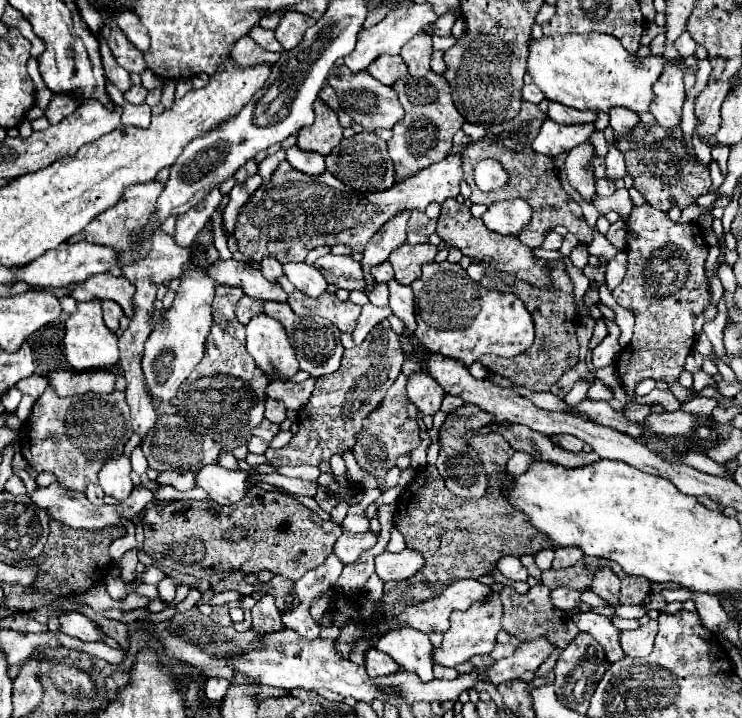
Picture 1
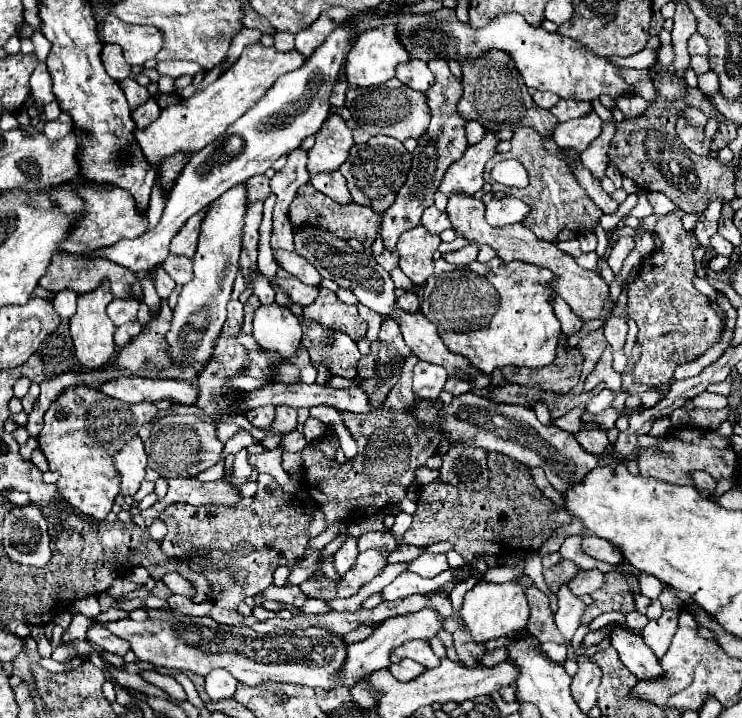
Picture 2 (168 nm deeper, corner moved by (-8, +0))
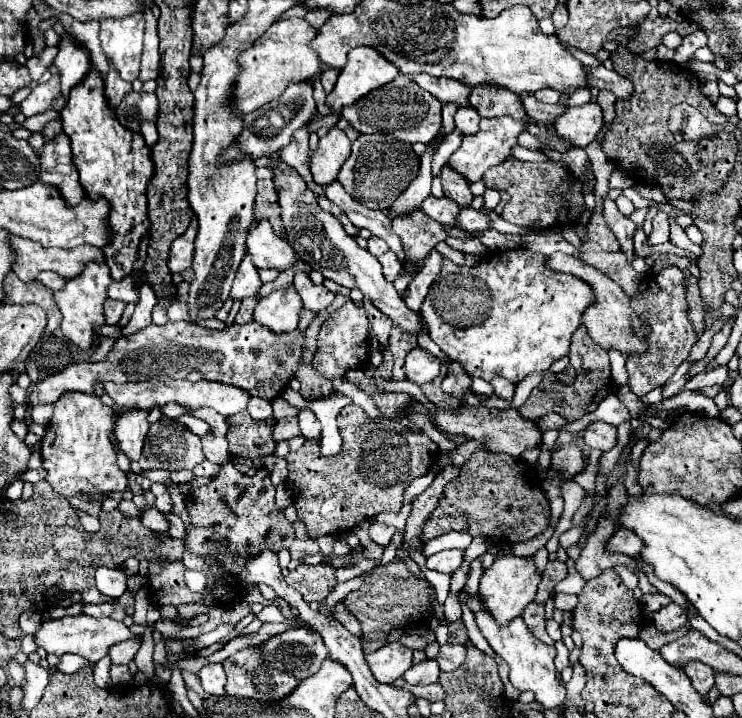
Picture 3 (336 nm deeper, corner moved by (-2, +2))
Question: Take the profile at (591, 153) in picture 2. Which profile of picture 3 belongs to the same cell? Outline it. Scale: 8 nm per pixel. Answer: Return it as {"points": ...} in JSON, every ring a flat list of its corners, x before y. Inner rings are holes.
{"points":[[600,91,598,93,598,105,604,111,604,121,606,123,614,121,614,101,616,101,614,93,610,93,610,91]]}

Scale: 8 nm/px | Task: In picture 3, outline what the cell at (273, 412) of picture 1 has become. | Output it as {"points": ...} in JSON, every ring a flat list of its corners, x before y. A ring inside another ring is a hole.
{"points":[[286,417,282,421,278,421,276,429,274,429,274,441,290,441,292,437,298,437,300,427,298,427,298,417]]}

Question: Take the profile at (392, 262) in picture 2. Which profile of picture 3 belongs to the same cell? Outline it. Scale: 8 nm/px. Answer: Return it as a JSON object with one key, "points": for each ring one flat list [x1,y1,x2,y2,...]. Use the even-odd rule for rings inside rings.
{"points":[[372,235,372,237,368,239,368,251,370,251,374,257,380,257,382,253,388,251,388,245,386,245,380,237,374,237,374,235]]}

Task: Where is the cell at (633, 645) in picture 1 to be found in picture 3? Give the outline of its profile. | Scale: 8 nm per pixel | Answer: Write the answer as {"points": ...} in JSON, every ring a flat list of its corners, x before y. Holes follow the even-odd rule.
{"points":[[666,605,662,607,656,615,654,615,654,625,660,629,660,631,674,631,678,627,684,627,688,623,688,617,686,617,686,611,680,607,680,605]]}

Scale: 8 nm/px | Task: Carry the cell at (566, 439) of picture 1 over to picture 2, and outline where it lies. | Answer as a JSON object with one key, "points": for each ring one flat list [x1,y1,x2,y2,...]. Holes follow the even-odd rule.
{"points":[[586,427,586,429,578,431,578,433,574,433,574,437,576,437,576,441,588,453,594,453,594,455,600,455,608,447,608,443,610,443,608,437,606,437,606,433,600,431,600,429,596,429,596,427]]}

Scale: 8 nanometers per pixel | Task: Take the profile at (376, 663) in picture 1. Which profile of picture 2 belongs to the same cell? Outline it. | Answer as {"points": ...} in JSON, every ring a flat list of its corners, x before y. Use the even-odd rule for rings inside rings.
{"points":[[402,659,400,663,392,663,388,669,398,681,410,681,424,671,424,667,418,665,416,661,412,661,412,659]]}

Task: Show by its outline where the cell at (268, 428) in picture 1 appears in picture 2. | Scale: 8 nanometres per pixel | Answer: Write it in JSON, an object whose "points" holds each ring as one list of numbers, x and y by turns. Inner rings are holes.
{"points":[[268,405,268,407,256,407,256,411,248,411,246,419,258,427,258,429,268,429,274,421,274,407]]}

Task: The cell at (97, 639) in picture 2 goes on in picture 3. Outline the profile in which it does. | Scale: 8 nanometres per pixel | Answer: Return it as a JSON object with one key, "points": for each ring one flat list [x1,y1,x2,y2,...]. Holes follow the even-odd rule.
{"points":[[120,641,118,645,112,645,110,647,110,657,112,657,112,663,114,665,128,665,134,655,138,653,140,649,140,641]]}

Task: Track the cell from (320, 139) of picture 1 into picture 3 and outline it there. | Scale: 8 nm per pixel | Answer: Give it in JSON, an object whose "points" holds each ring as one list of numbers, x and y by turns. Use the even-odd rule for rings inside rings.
{"points":[[332,127,328,135,324,135,318,143,318,149,310,161,310,171,314,181,324,187,328,183,334,183,338,177,340,167,350,157,350,139,344,131]]}

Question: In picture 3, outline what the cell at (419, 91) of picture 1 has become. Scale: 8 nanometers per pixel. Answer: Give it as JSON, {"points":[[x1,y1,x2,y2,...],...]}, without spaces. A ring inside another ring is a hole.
{"points":[[432,141,428,145,428,151,424,155,420,155,420,175,408,185,408,189,402,193,402,197,396,199,396,203,392,205,394,213,400,217,400,215,406,215,414,209,420,207,420,203,430,195,430,183,434,179,432,171,430,171,430,163,432,163,432,157,434,157,434,151,436,151,436,141]]}

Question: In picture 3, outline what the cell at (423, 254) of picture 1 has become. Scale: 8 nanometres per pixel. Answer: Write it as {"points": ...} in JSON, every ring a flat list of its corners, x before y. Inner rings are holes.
{"points":[[414,209,410,217,396,217,392,221,392,229,402,239,408,261,416,265,422,265,430,249,448,237,444,227,432,217,426,217,420,209]]}

